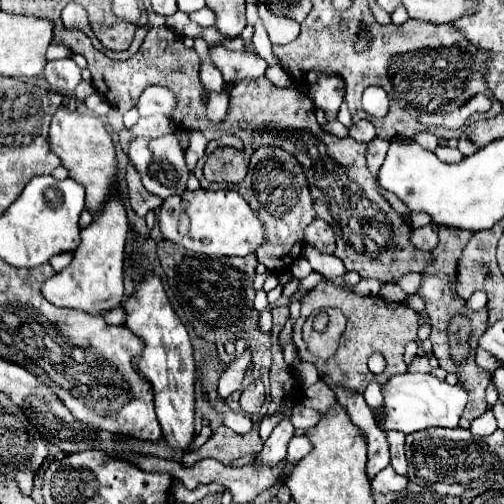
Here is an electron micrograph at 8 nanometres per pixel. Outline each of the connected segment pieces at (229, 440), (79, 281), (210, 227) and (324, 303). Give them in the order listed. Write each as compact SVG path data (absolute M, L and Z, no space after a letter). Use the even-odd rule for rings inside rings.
M254 422L254 428L248 434L236 434L230 428L220 426L200 450L192 454L184 454L182 466L192 468L198 460L204 460L204 458L214 458L222 464L230 464L236 458L242 458L252 452L260 452L262 444L264 442L260 440L260 434L258 434L258 422Z
M112 194L106 200L104 208L98 212L98 216L94 214L92 224L82 230L82 242L76 248L70 266L44 282L42 286L44 298L56 306L74 308L88 314L104 314L116 308L124 296L126 236L128 236L126 204L120 196Z
M186 190L182 196L172 196L164 200L158 212L158 222L166 240L206 256L248 256L256 252L256 248L262 246L266 240L264 224L236 190L196 190L196 192Z
M322 280L314 290L310 290L310 294L306 298L302 298L302 316L300 316L298 324L294 326L294 344L298 348L298 356L306 362L312 362L318 368L320 378L328 386L336 384L336 386L362 394L372 380L376 380L378 384L384 384L390 376L406 372L404 346L410 340L416 340L418 322L420 322L420 314L402 302L388 302L380 296L360 296L356 292L334 286L334 282L330 282L330 280ZM330 306L340 308L344 312L348 324L346 324L346 332L340 338L338 352L330 360L320 360L306 352L306 346L302 340L302 324L310 316L310 312L330 308ZM374 352L380 352L386 358L386 370L382 374L372 374L366 366L370 354L374 354Z

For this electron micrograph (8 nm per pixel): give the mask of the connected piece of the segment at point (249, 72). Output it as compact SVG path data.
M222 46L210 50L210 58L216 68L222 72L224 82L240 82L240 80L256 80L264 76L268 64L258 54L252 52L230 52Z

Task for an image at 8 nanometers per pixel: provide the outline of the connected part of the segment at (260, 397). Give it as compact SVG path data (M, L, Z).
M252 380L250 386L240 396L240 408L246 414L258 414L262 410L266 396L264 396L264 384L260 380Z

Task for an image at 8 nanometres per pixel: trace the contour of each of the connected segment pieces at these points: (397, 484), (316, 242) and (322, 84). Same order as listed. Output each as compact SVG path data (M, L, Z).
M390 466L384 468L382 472L378 472L374 478L372 478L372 490L374 492L400 492L406 488L408 484L408 478L396 474Z
M316 218L312 224L308 224L304 242L310 244L310 246L316 246L320 252L326 252L326 254L332 254L334 248L336 248L336 240L334 240L332 228L320 218Z
M318 76L310 86L310 98L326 112L326 120L336 118L344 98L344 80L340 80L340 76Z

